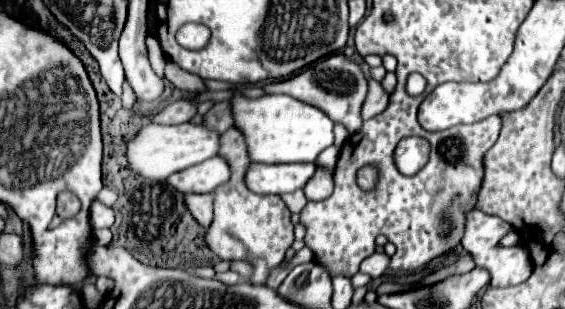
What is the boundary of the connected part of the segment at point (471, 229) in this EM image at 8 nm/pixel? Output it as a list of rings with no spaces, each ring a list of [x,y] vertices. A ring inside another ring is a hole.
[[[469,210],[465,214],[465,234],[461,238],[461,246],[475,256],[477,266],[485,264],[485,254],[499,244],[499,240],[513,230],[511,224],[501,218],[489,216],[479,210]]]

